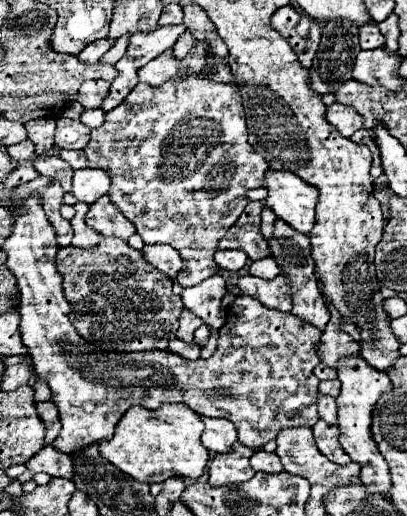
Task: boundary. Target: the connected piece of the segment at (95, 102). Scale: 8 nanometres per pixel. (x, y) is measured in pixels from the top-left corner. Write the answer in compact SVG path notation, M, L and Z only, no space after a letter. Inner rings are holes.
M97 79L97 81L85 81L79 87L79 95L77 101L85 107L85 109L97 109L101 107L101 101L107 97L109 91L109 81Z

